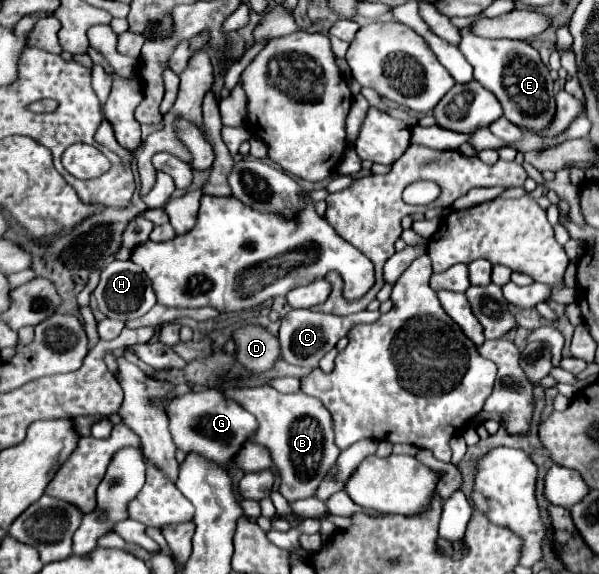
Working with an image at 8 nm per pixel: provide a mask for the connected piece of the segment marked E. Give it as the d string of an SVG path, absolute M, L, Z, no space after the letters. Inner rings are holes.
M472 26L460 28L460 44L458 50L474 68L474 78L494 92L504 108L504 116L528 130L542 130L550 124L556 104L554 104L554 80L550 70L542 64L540 54L524 40L508 40L508 38L482 38L472 32Z

